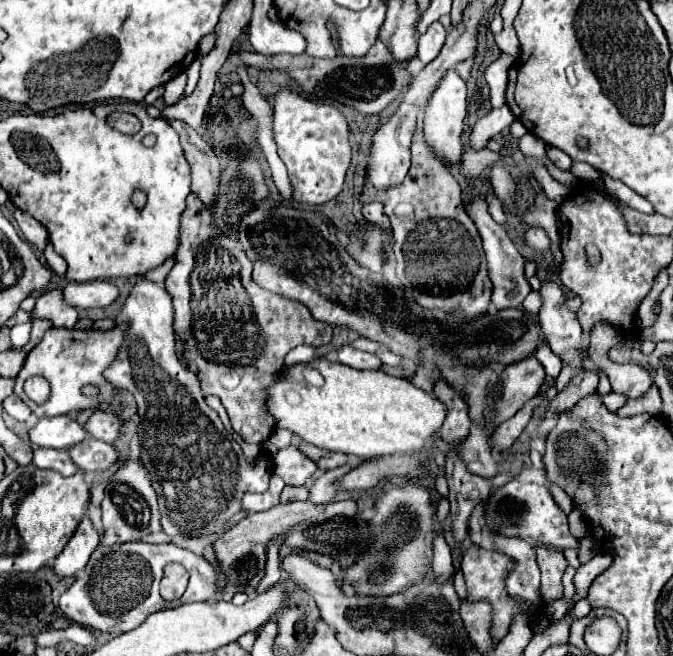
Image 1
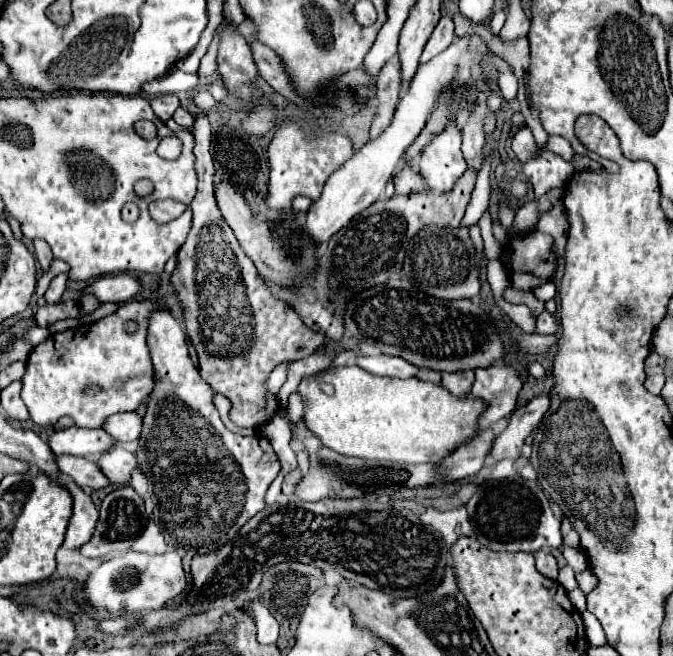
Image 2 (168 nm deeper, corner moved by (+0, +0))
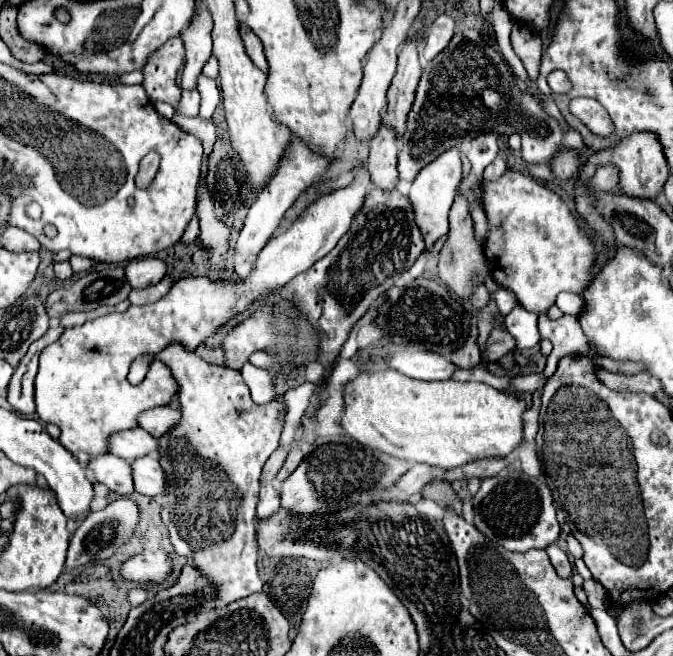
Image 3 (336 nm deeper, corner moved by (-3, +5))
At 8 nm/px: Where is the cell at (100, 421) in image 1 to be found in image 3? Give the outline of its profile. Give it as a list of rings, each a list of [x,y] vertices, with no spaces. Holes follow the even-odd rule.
[[[162,406],[162,408],[156,408],[156,410],[146,410],[144,414],[140,414],[140,426],[156,438],[168,434],[178,424],[180,424],[180,410],[170,408],[170,406]]]

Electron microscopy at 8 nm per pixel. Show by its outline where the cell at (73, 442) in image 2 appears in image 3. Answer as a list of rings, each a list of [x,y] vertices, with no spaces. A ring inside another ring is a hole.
[[[142,428],[116,432],[110,438],[110,452],[126,460],[136,460],[156,450],[158,450],[158,440]]]

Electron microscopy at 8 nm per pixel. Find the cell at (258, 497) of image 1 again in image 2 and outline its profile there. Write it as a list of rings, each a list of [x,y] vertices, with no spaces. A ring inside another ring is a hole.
[[[277,413],[267,425],[261,427],[263,433],[269,433],[270,444],[277,457],[279,457],[279,463],[281,463],[281,473],[287,475],[289,471],[293,471],[297,467],[297,459],[295,459],[295,453],[290,447],[291,431],[289,431],[289,425],[287,421],[281,417],[281,413]]]

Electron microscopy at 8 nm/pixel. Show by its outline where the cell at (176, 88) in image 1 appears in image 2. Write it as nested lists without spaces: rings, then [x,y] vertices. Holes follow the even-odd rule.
[[[157,95],[151,101],[151,107],[161,121],[167,121],[175,113],[175,109],[179,107],[179,97],[177,95]]]

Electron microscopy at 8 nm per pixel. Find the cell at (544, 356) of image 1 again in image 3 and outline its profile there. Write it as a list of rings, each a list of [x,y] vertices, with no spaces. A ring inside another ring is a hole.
[[[500,288],[500,290],[494,292],[494,300],[496,300],[498,310],[500,310],[504,316],[518,304],[516,298],[514,298],[514,294],[512,294],[510,290],[504,290],[504,288]]]

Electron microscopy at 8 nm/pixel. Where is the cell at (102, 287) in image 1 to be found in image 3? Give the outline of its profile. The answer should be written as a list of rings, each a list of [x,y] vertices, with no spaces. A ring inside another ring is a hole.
[[[154,256],[132,260],[126,266],[126,278],[134,288],[148,288],[158,284],[166,274],[166,262]]]

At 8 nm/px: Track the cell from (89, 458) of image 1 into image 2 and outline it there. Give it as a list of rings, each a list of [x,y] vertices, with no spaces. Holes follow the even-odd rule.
[[[115,445],[101,453],[95,463],[99,465],[101,473],[115,485],[127,485],[131,479],[131,469],[137,465],[135,455],[125,451],[123,447]]]

